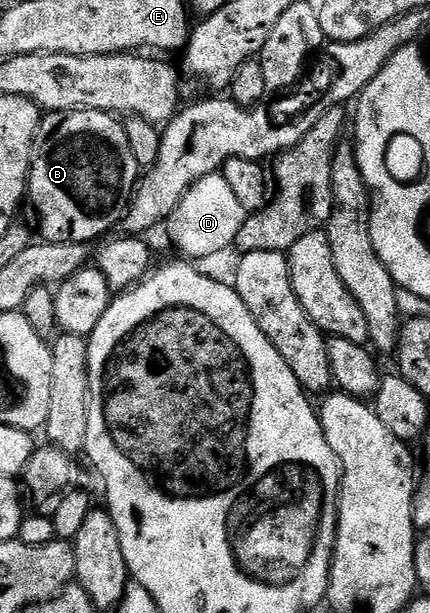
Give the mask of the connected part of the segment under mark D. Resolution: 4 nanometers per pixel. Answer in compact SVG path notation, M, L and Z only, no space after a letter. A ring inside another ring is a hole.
M217 174L193 184L192 189L181 198L180 205L168 217L166 229L168 228L173 246L178 251L185 252L180 254L200 262L203 256L216 256L228 247L231 249L236 243L236 231L241 228L245 219L246 213L238 203L234 190L230 190L223 174Z

